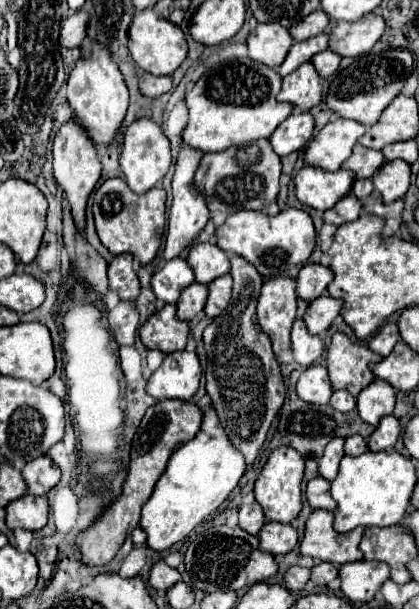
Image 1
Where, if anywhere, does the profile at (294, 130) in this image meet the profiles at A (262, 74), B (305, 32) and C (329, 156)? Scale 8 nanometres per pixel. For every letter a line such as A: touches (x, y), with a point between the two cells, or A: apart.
A: touches (279, 124)
B: apart
C: touches (309, 142)

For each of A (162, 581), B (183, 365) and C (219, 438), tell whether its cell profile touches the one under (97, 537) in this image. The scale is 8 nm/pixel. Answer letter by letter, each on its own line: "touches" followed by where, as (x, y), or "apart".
A: apart
B: touches (174, 398)
C: touches (167, 464)

